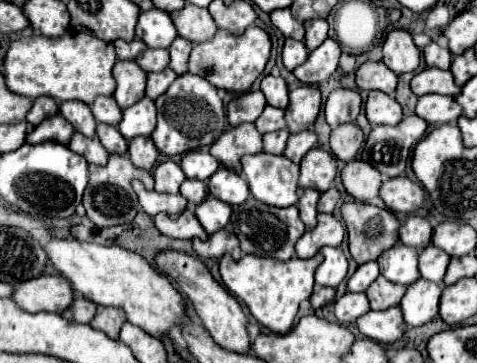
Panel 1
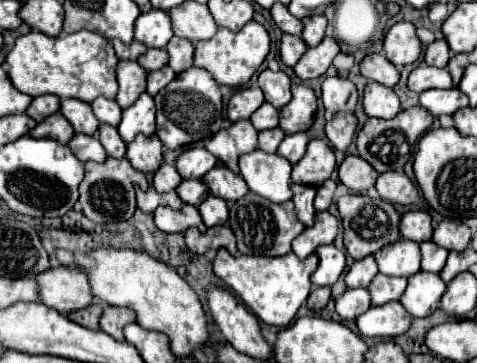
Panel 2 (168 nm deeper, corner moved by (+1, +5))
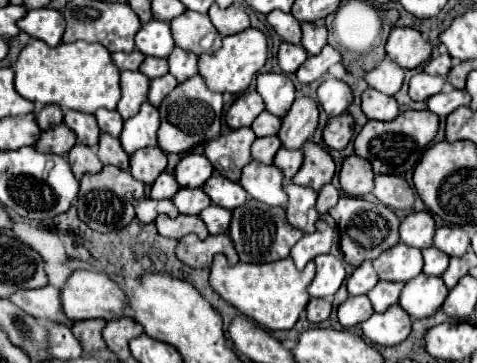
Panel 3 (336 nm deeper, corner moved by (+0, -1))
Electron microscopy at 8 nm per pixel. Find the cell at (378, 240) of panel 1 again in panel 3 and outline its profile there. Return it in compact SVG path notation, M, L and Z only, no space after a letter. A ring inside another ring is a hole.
M341 196L339 202L329 210L329 214L339 228L343 258L351 266L359 266L363 260L375 260L381 252L385 252L387 248L399 242L399 232L397 232L399 218L385 204L373 204L363 198Z

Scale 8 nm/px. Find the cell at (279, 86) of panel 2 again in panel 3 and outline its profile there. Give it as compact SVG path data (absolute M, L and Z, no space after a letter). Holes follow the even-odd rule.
M269 72L269 74L259 74L257 76L257 92L263 96L265 108L271 114L281 118L293 104L295 86L289 80L289 76Z

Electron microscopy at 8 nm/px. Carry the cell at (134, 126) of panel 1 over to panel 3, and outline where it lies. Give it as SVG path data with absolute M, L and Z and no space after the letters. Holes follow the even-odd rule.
M145 102L133 118L129 118L123 126L121 144L127 154L133 154L147 146L157 146L157 130L159 130L159 112L155 106Z

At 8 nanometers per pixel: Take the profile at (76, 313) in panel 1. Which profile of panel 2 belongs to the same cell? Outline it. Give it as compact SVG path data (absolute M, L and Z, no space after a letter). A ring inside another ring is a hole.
M90 304L82 310L74 310L68 314L68 318L84 328L92 328L92 330L98 330L98 320L102 316L102 308L98 304Z

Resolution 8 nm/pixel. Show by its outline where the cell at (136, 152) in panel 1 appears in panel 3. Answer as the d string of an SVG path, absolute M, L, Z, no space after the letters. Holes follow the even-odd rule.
M155 146L155 148L143 148L131 154L131 176L143 184L153 184L157 176L165 170L167 166L167 154Z

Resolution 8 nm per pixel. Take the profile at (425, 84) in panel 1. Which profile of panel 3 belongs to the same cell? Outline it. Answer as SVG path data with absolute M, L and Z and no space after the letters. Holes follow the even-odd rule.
M425 72L415 74L409 82L409 96L413 100L427 100L433 94L439 94L445 88L443 76L429 76Z

